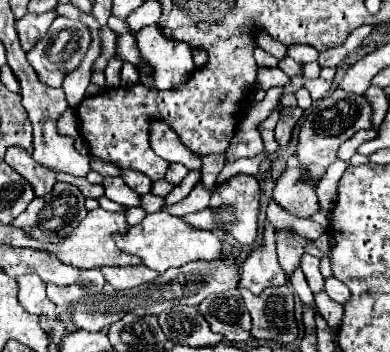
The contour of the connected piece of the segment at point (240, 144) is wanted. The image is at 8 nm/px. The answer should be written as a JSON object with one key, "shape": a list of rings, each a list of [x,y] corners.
{"shape":[[[278,87],[268,89],[266,97],[260,103],[254,103],[254,107],[244,115],[244,119],[238,123],[238,131],[236,131],[228,151],[226,151],[228,163],[242,159],[242,157],[258,157],[264,151],[258,125],[272,113],[280,95],[282,95],[282,89],[278,89]]]}

